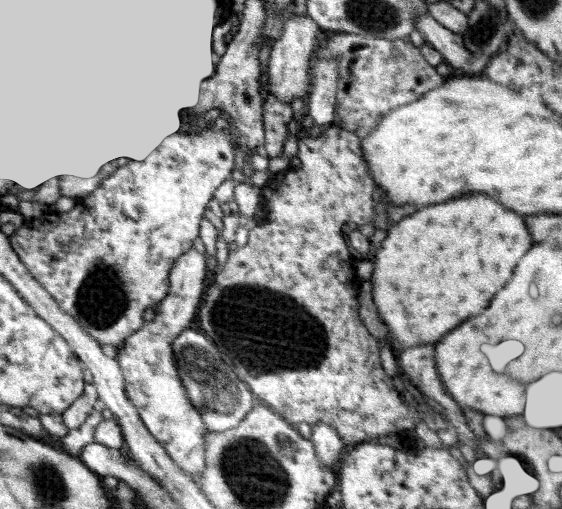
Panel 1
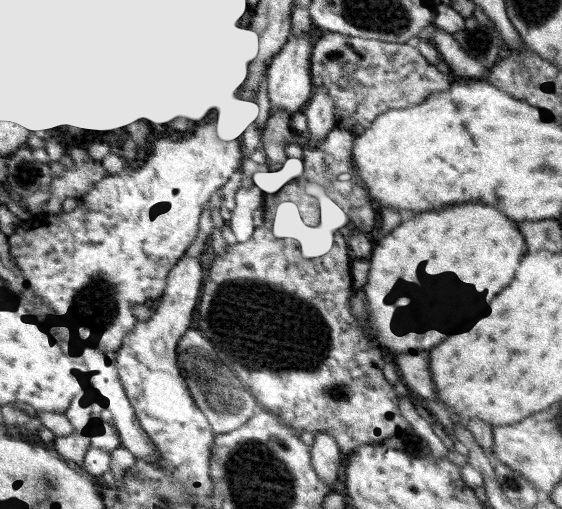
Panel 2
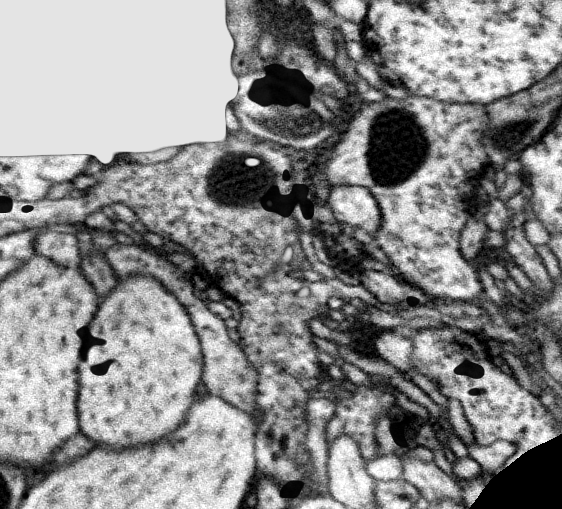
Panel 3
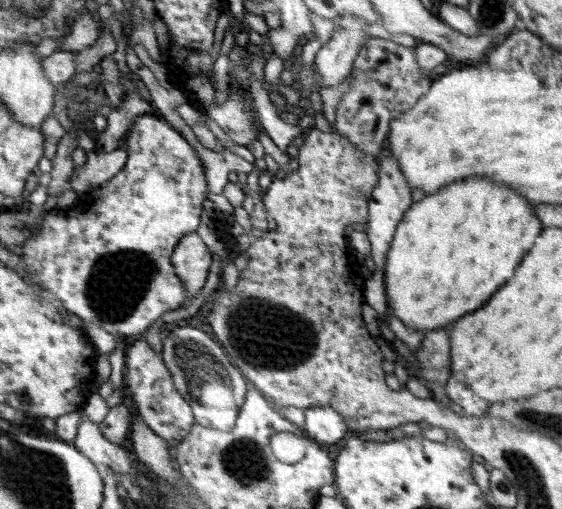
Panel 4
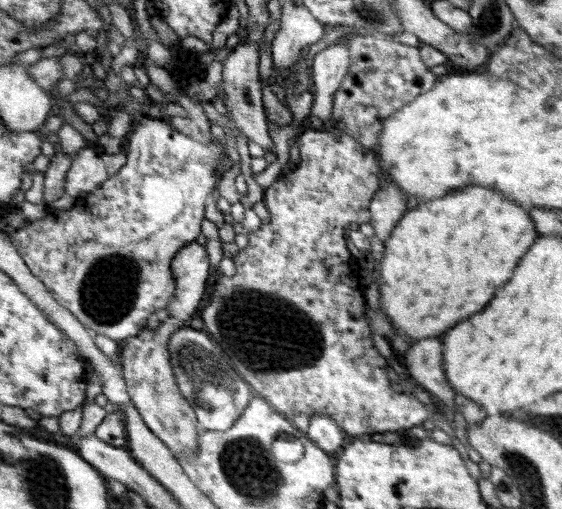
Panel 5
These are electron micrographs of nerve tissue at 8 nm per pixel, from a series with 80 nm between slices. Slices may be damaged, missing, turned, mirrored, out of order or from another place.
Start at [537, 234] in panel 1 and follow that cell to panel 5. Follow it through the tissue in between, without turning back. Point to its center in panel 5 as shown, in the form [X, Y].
[558, 222]

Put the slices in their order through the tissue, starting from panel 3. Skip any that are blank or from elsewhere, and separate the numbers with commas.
3, 4, 5, 1, 2

